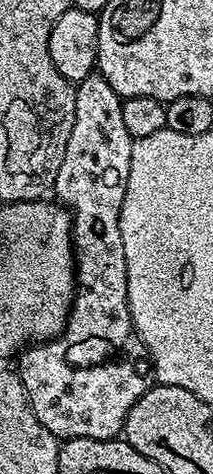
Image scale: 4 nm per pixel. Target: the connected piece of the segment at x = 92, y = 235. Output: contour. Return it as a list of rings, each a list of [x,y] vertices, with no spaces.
[[[99,72],[89,74],[82,82],[76,83],[71,137],[67,140],[67,152],[63,152],[63,164],[59,164],[59,176],[55,176],[52,189],[56,201],[69,211],[73,219],[71,241],[75,255],[75,297],[64,330],[55,338],[30,345],[20,355],[19,373],[31,408],[39,424],[43,424],[43,428],[59,440],[117,438],[125,429],[127,412],[131,412],[133,405],[149,391],[151,385],[149,353],[137,335],[129,311],[127,260],[123,256],[123,232],[119,232],[119,216],[123,196],[127,196],[127,172],[131,168],[133,147],[133,137],[127,128],[123,128],[122,101],[115,88],[111,88]]]

